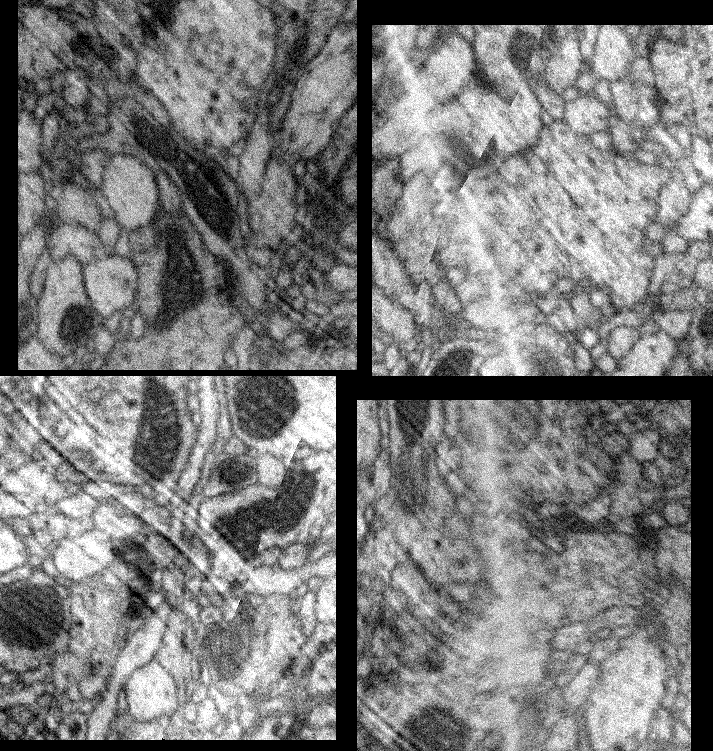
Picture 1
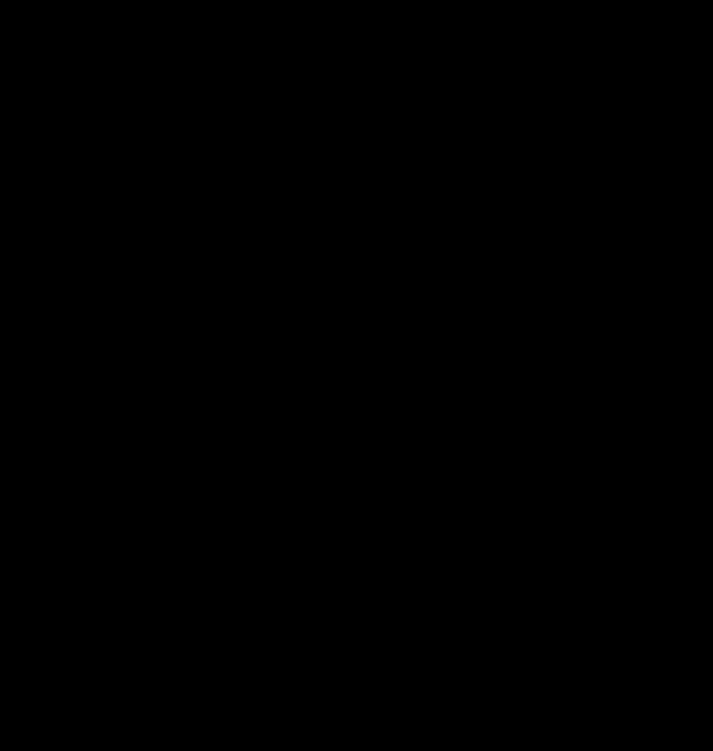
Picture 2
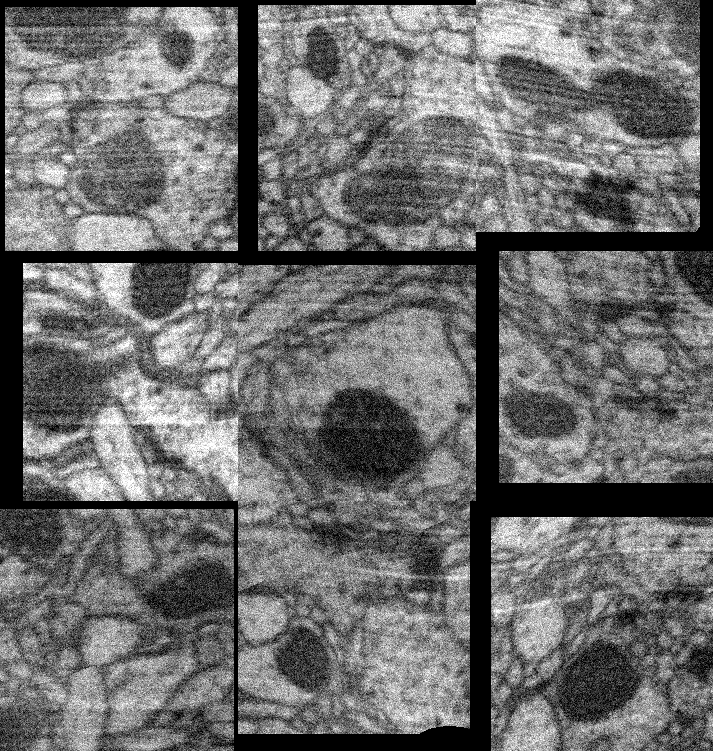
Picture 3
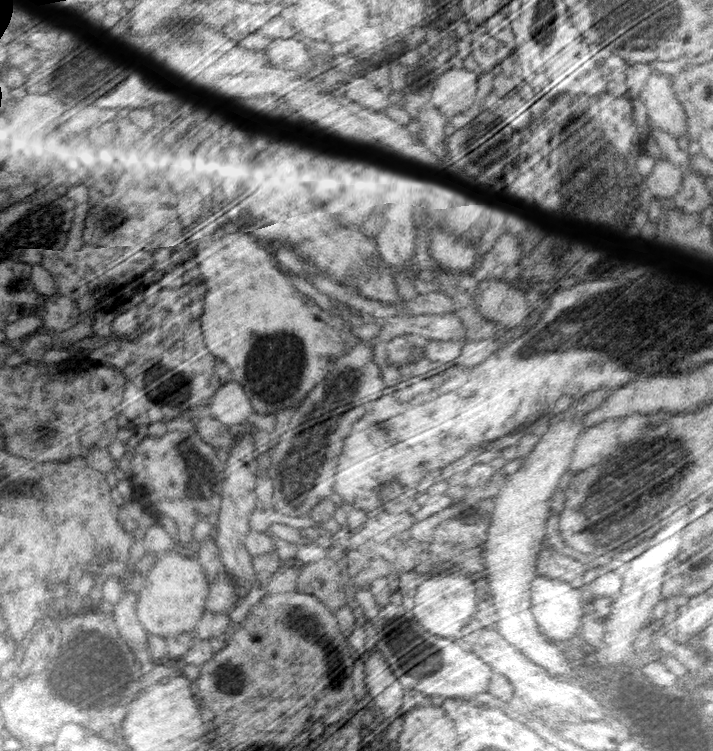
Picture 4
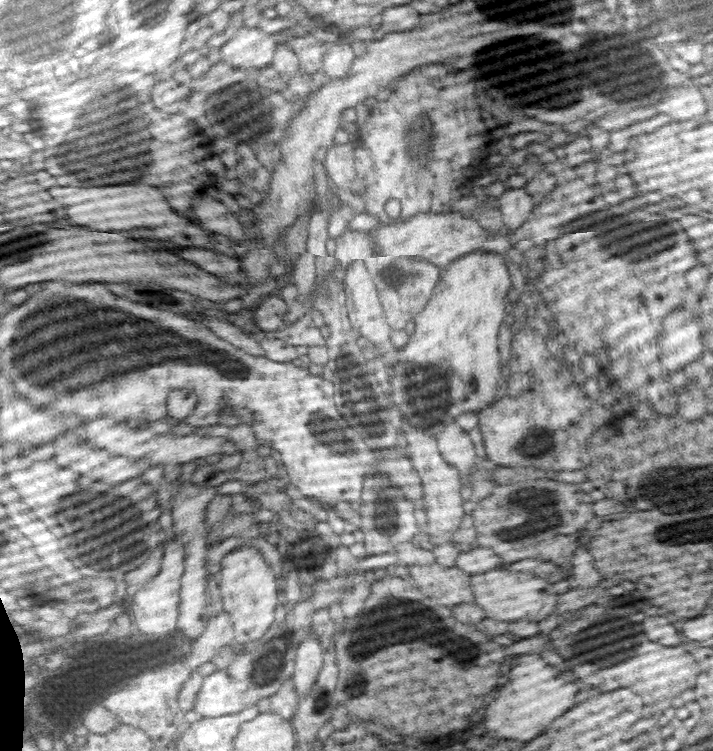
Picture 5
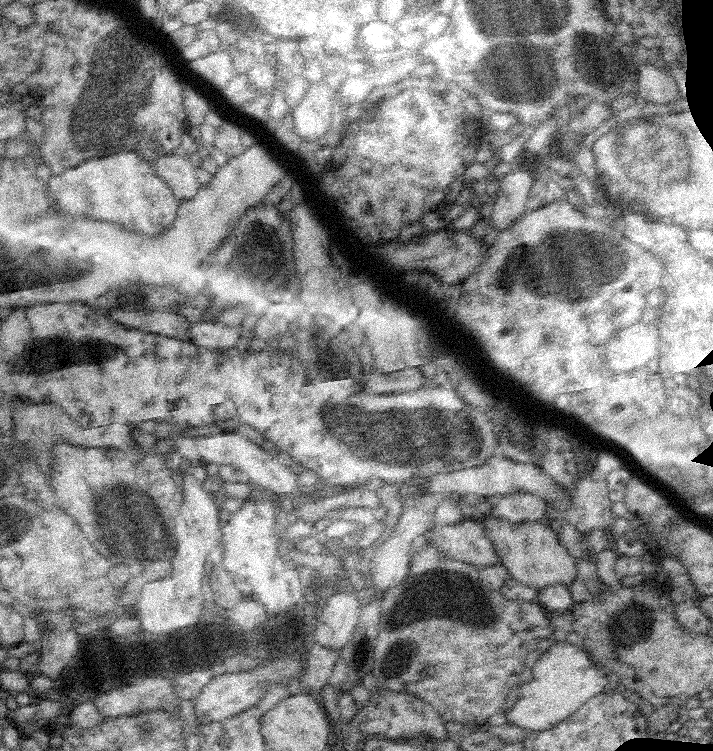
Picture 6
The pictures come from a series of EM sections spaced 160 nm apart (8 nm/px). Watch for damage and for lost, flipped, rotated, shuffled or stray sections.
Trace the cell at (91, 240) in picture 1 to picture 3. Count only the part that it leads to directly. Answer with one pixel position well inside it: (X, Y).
(212, 688)

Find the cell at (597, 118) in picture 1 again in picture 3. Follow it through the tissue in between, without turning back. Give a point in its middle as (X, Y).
(49, 171)

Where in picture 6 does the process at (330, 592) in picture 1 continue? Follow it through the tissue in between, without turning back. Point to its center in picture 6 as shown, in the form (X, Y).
(633, 348)

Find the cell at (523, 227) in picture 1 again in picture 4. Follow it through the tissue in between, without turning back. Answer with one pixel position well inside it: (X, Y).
(581, 167)

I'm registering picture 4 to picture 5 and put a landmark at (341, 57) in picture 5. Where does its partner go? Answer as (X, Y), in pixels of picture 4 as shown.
(367, 98)

